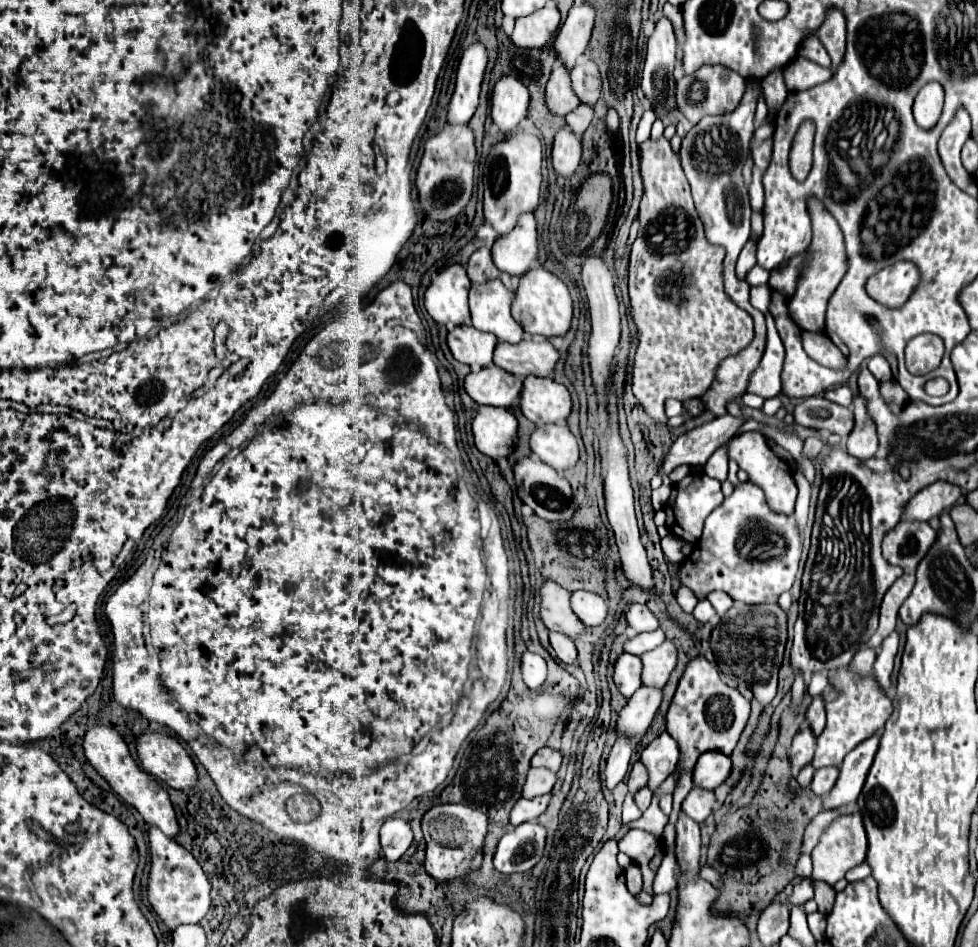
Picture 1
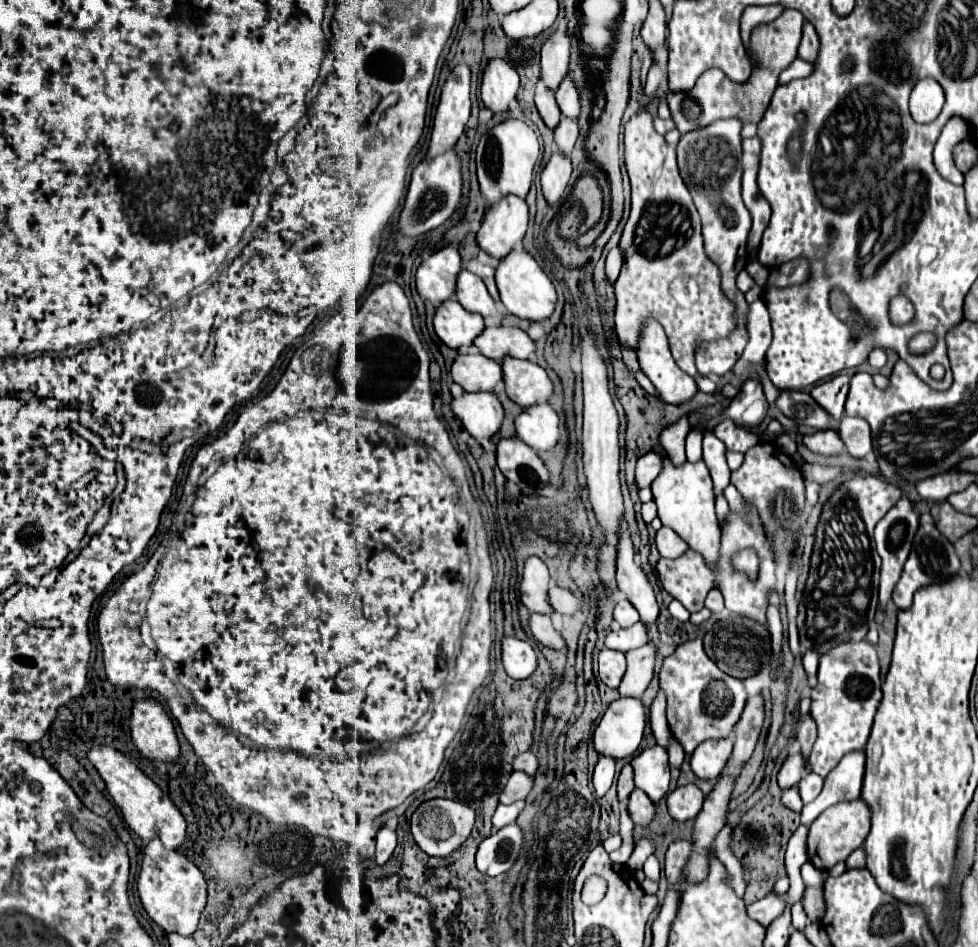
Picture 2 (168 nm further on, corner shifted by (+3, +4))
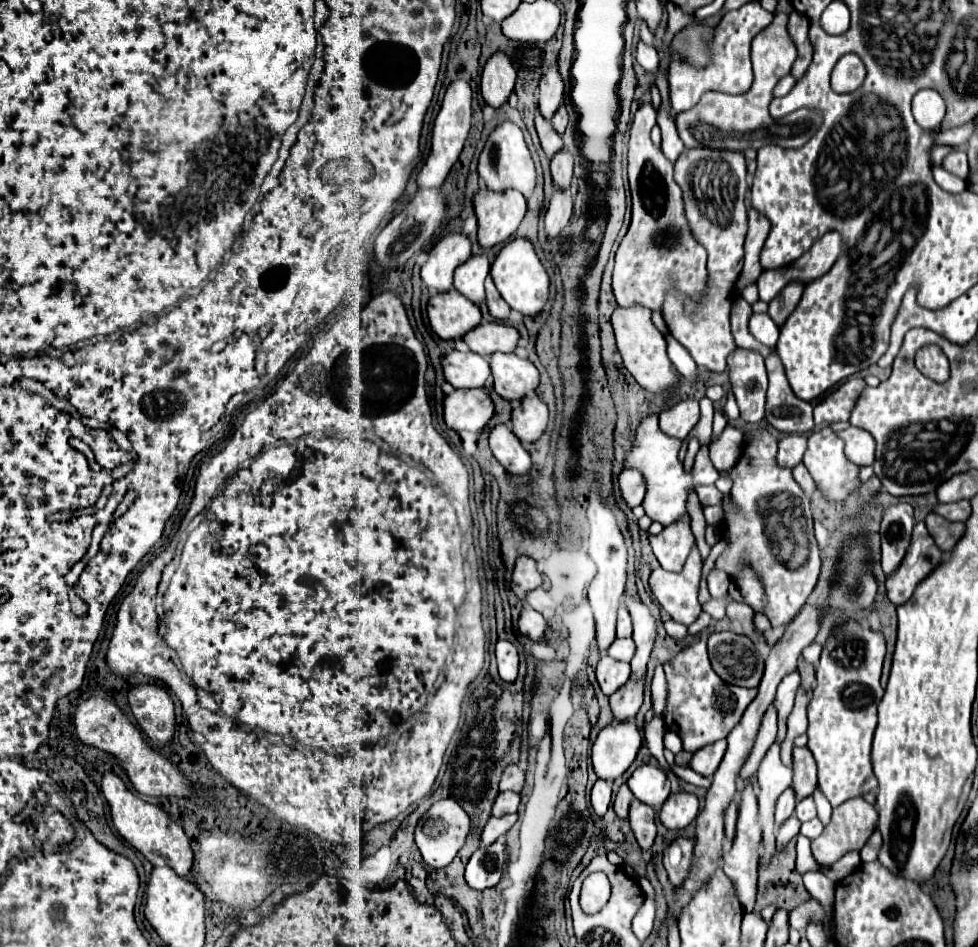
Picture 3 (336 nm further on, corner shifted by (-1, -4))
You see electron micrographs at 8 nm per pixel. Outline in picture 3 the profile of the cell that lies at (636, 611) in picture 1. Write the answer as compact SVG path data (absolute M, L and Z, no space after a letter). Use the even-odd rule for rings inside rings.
M625 606L619 608L619 618L617 618L617 638L627 638L633 632L633 622Z

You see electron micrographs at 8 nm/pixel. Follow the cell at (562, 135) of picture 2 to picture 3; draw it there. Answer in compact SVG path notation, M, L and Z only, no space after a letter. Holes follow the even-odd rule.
M559 150L551 158L551 174L553 174L555 186L567 188L571 184L571 176L573 176L573 156L567 150Z

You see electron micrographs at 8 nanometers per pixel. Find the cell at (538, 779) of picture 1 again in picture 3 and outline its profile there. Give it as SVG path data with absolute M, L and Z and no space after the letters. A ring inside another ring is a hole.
M501 792L497 796L497 802L493 806L493 816L503 816L503 814L509 814L509 812L517 812L519 808L519 800L521 796L517 792Z

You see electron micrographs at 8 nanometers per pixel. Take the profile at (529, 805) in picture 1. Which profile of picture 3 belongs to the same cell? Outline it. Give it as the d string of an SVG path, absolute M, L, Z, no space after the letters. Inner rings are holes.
M505 814L501 818L491 818L487 822L487 826L483 828L481 834L481 846L491 846L499 836L507 834L509 828L517 822L517 814Z

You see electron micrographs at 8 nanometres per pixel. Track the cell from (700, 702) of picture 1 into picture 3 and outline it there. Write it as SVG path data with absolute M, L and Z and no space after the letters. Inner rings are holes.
M699 640L689 648L681 650L663 668L669 684L667 710L663 714L665 728L677 732L683 740L683 748L691 754L707 744L727 738L727 734L735 728L735 722L739 722L739 718L743 716L743 710L751 704L751 698L755 698L755 688L749 690L725 684L715 674L707 656L705 640Z

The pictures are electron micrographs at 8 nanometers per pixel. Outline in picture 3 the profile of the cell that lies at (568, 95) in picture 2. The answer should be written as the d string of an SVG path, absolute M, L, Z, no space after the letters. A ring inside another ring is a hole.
M564 102L563 104L561 104L561 106L559 106L559 110L555 112L555 116L551 118L551 122L555 130L560 135L564 134L569 123L569 114L567 112L567 107L566 104L564 104Z

